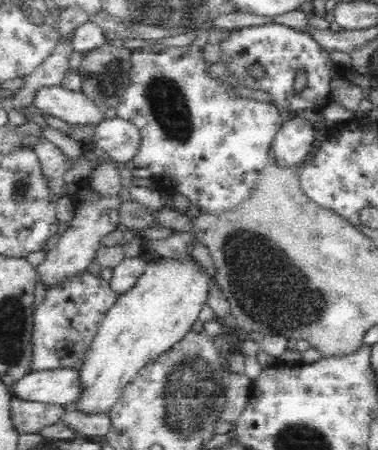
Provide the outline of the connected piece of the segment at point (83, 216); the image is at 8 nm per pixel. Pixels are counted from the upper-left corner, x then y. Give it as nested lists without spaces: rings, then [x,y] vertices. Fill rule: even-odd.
[[[83,175],[81,179],[75,179],[75,181],[64,184],[65,197],[73,205],[73,217],[68,222],[67,229],[59,234],[59,240],[55,247],[46,253],[44,260],[36,268],[37,277],[42,279],[45,284],[87,267],[101,246],[101,239],[115,230],[121,222],[123,199],[119,193],[105,194],[103,190],[93,184],[90,175]]]

